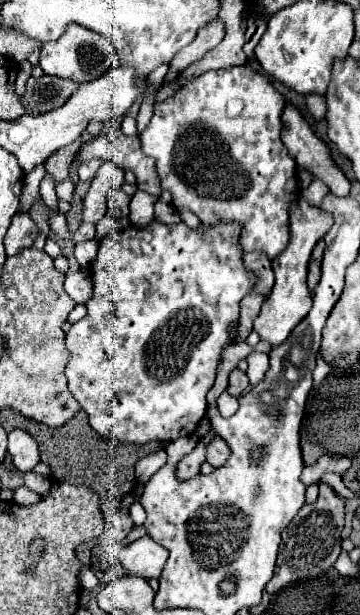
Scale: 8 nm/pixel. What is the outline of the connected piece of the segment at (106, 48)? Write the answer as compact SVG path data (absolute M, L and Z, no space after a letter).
M70 24L66 32L56 42L46 42L40 50L40 66L44 74L58 76L58 78L70 78L76 82L90 82L102 76L112 66L118 66L118 54L114 46L100 34L86 30L80 24Z

